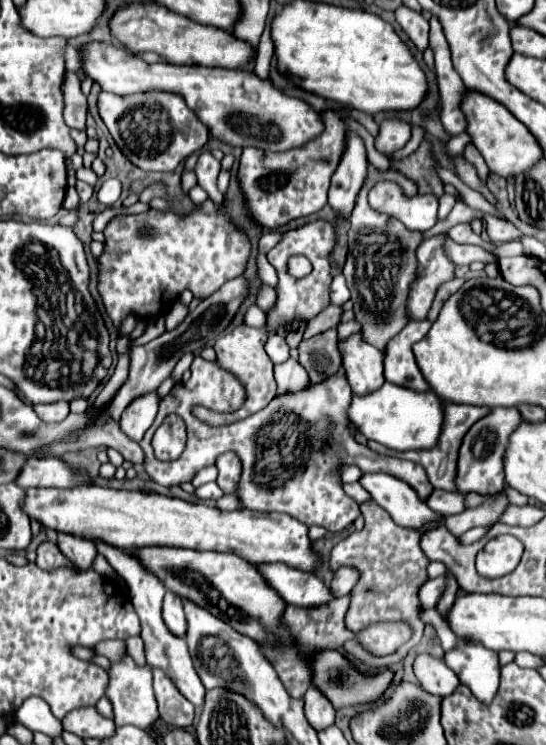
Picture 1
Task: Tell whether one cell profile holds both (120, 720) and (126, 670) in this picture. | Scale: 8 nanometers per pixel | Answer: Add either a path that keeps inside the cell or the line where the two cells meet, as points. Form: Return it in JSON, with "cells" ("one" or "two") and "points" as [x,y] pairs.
{"cells":"one","points":[[117,697]]}

